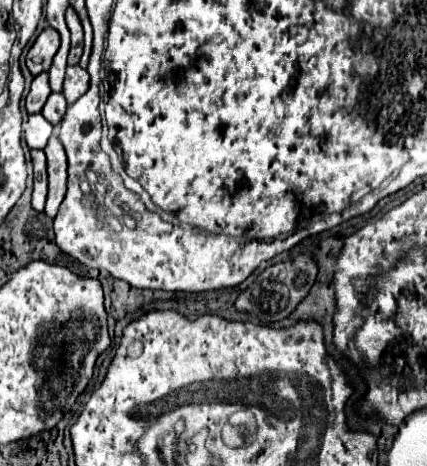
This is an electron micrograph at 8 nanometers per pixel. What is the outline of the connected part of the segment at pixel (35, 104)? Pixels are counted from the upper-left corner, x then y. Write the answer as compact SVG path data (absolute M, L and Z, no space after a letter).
M42 72L38 74L34 80L32 80L32 86L30 86L30 92L26 96L26 110L28 114L34 114L34 112L40 112L46 98L50 96L50 84L48 84L48 74Z

